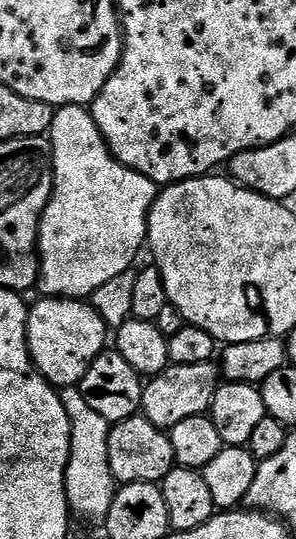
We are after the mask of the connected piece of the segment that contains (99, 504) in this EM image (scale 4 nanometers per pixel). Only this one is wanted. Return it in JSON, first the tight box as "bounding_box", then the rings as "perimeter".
{"bounding_box":[59,386,117,521],"perimeter":[[[78,386],[62,389],[59,397],[71,423],[71,453],[65,474],[68,509],[74,515],[76,512],[87,520],[106,521],[109,506],[113,506],[113,498],[117,491],[113,470],[109,470],[109,434],[113,425],[105,418],[101,418],[97,410],[90,408]]]}

